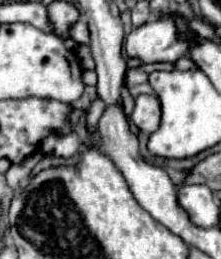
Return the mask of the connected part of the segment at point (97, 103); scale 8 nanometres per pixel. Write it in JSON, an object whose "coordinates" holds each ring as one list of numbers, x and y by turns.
{"coordinates":[[93,100,93,102,91,102,91,106,89,106,89,110,87,110,87,116,85,116,87,132,93,132,93,130,97,128,97,122,99,122,103,110,105,110,105,106,103,106,101,100]]}

